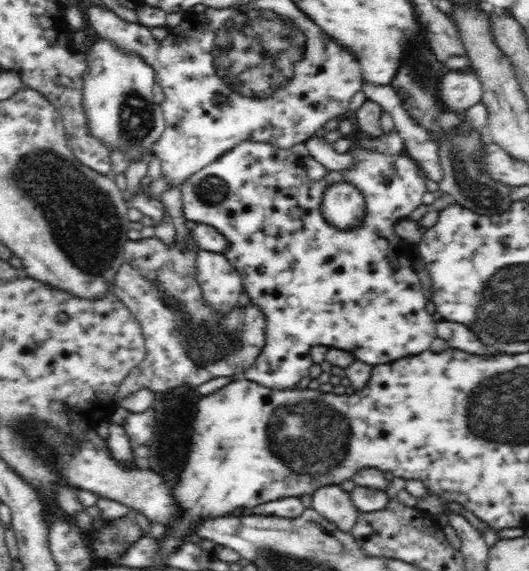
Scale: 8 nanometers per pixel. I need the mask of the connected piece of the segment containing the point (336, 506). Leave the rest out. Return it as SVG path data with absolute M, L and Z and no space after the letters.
M339 485L322 486L312 494L312 508L341 530L349 533L362 512L352 503L349 492Z

